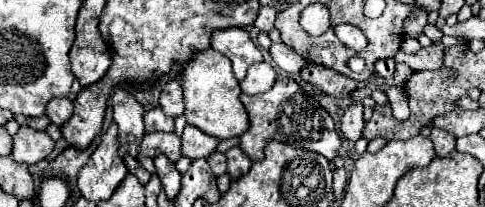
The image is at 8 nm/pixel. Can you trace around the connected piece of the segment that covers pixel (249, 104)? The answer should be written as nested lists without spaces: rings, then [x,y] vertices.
[[[277,76],[273,88],[265,94],[257,94],[257,96],[241,94],[241,102],[249,114],[249,130],[245,132],[245,136],[241,136],[241,148],[247,152],[251,160],[257,160],[257,156],[253,155],[269,140],[277,140],[295,148],[313,150],[329,160],[337,156],[341,138],[335,130],[331,116],[291,76]]]

